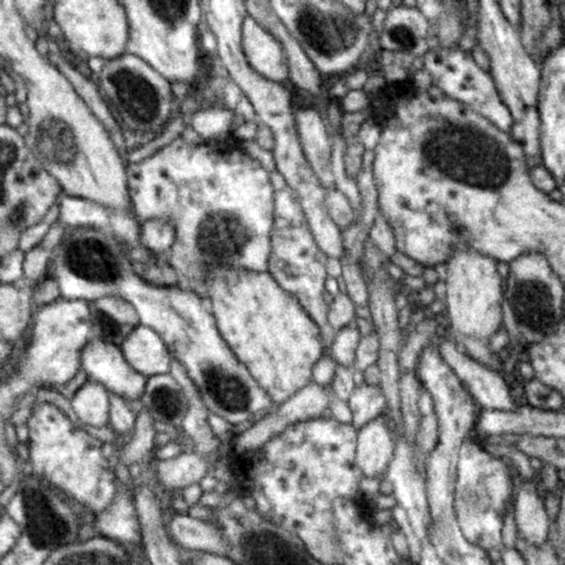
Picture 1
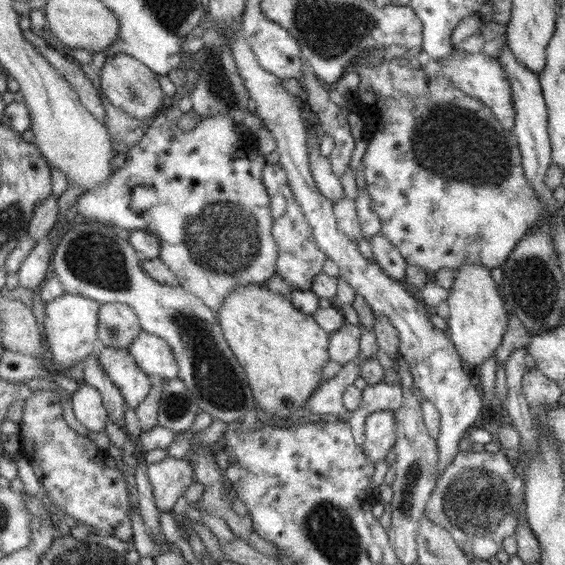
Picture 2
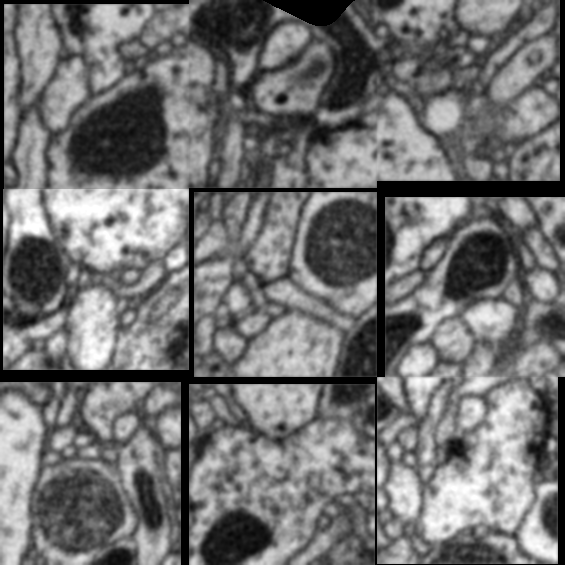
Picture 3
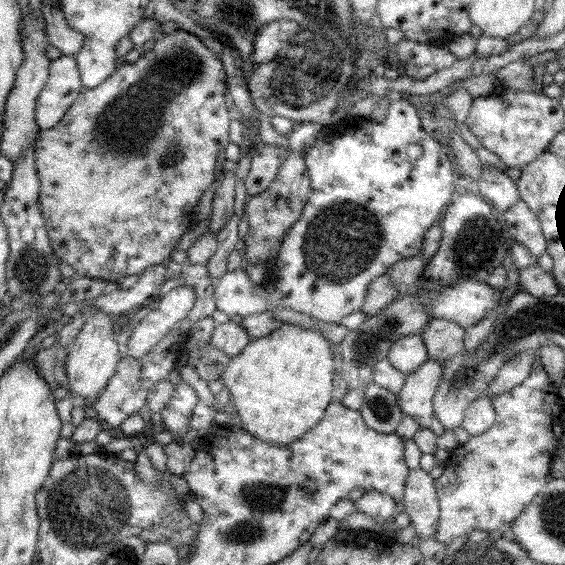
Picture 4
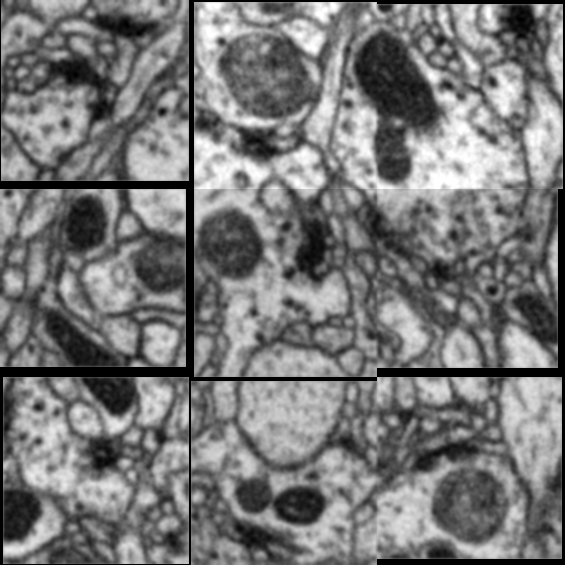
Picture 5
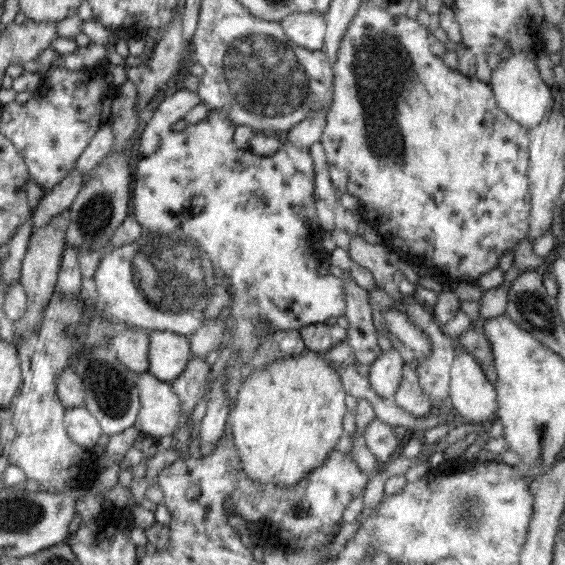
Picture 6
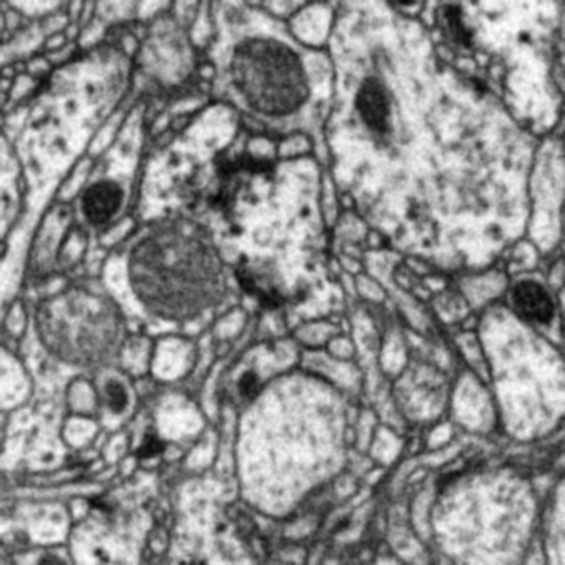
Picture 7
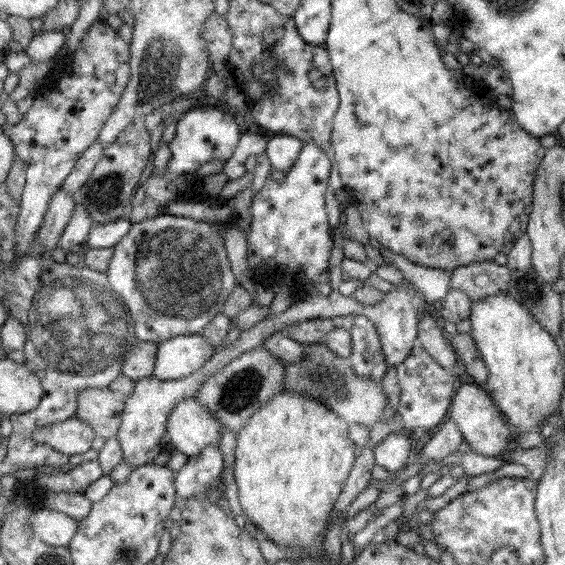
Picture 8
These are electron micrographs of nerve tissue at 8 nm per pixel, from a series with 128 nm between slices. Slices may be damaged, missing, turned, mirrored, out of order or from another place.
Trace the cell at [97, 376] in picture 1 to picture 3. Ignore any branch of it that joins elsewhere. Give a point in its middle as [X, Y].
[418, 383]

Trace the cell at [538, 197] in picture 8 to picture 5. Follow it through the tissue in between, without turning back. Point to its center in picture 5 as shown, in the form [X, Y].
[544, 139]

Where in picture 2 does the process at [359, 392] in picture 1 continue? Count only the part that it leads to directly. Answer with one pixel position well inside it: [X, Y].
[377, 397]

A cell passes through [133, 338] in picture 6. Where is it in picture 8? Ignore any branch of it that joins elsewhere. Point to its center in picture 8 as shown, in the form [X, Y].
[140, 362]

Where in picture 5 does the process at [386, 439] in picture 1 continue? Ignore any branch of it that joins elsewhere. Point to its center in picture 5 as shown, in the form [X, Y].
[380, 389]

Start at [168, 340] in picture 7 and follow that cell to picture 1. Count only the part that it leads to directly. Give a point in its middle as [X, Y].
[146, 350]

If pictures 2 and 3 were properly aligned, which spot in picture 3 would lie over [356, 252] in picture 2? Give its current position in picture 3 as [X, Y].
[213, 256]

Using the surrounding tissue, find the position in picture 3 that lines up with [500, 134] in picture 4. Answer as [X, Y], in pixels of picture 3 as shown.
[494, 126]

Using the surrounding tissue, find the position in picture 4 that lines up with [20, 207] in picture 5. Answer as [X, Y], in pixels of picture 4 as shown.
[541, 217]

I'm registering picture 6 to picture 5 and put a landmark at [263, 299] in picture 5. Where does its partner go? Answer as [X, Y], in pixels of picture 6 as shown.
[258, 299]

